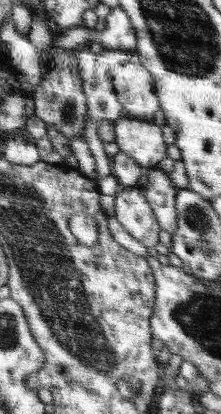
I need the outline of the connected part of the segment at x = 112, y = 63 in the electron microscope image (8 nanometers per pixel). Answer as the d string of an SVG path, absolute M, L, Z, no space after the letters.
M103 49L98 53L90 50L76 52L81 88L86 96L87 113L83 138L95 160L95 180L113 174L111 157L104 153L103 142L98 136L98 125L103 121L136 119L147 123L165 125L166 119L153 86L153 76L141 63L136 50Z

